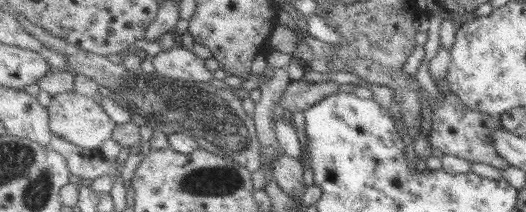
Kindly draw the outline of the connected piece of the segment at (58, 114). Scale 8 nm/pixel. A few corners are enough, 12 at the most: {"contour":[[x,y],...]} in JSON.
{"contour":[[91,95],[53,97],[56,136],[94,150],[119,125]]}

